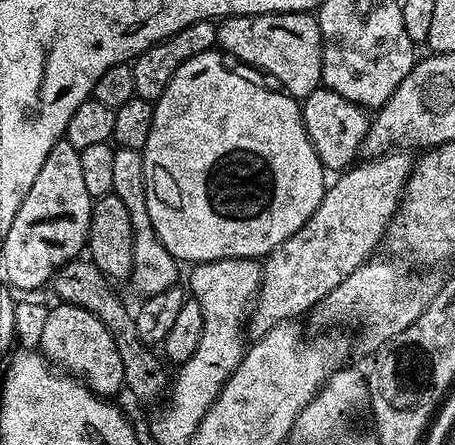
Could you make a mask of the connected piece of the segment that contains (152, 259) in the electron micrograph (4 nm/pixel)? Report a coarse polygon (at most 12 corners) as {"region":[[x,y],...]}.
{"region":[[117,148],[112,193],[134,231],[130,284],[145,298],[177,284],[178,262],[146,211],[144,154]]}

